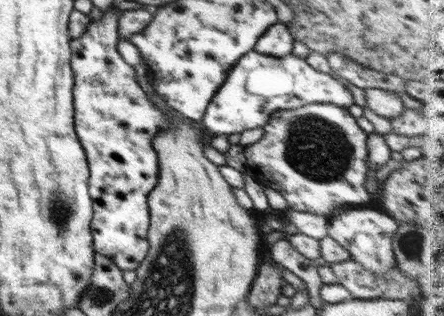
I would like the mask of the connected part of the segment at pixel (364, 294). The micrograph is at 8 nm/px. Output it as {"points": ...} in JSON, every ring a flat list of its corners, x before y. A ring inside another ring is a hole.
{"points":[[347,260,326,264,337,277,337,283,358,300,413,300,420,294,421,283,409,279,395,266,386,276,373,275,358,262]]}

